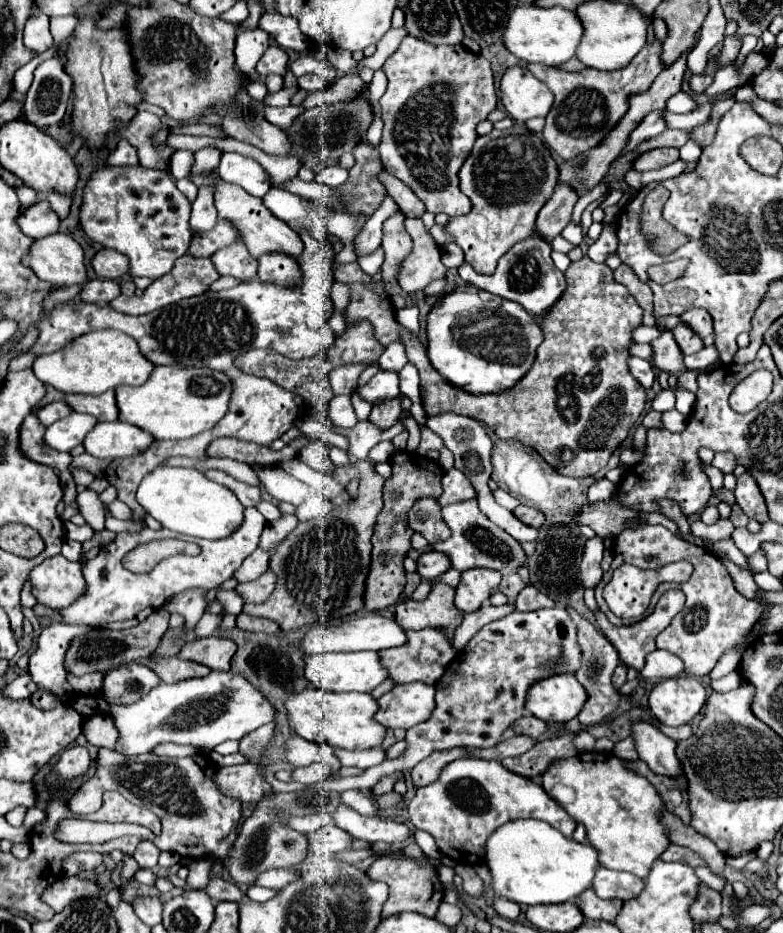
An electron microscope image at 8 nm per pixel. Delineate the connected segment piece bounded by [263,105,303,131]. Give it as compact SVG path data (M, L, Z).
M265 105L263 107L263 115L269 123L281 127L285 131L285 127L289 127L289 123L293 123L293 119L301 113L303 109L301 107L295 107L295 105L289 105L289 107L269 107Z

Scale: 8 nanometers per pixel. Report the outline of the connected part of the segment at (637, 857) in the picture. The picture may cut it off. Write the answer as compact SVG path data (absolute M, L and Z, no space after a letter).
M579 753L571 759L561 759L549 767L543 775L543 789L551 795L577 823L587 827L587 839L601 851L601 865L615 871L627 871L645 879L653 861L669 847L669 835L661 823L663 799L657 789L641 775L635 775L623 767L619 757L607 753Z

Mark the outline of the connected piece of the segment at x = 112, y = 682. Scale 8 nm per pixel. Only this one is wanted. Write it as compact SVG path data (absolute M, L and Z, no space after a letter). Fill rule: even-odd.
M129 665L109 671L103 683L103 697L111 705L129 705L143 699L153 687L159 685L157 675L149 667Z

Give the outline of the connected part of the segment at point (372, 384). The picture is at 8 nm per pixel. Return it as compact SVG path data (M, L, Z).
M381 369L365 387L359 389L359 393L369 403L379 403L379 401L393 399L393 397L399 395L399 373Z

